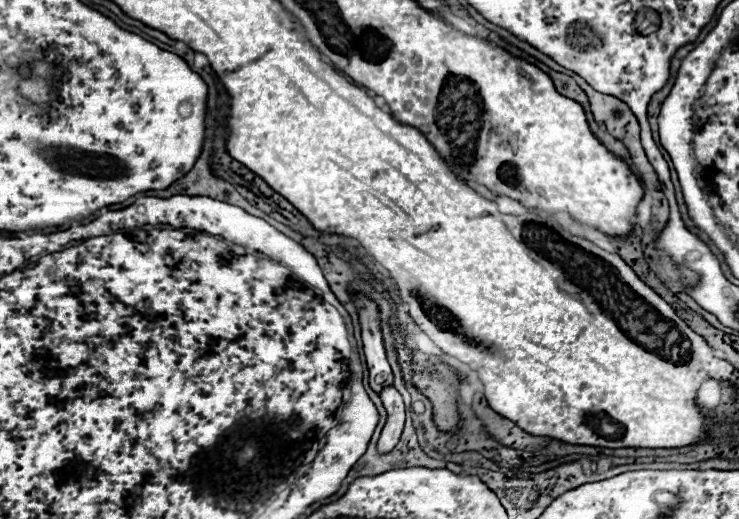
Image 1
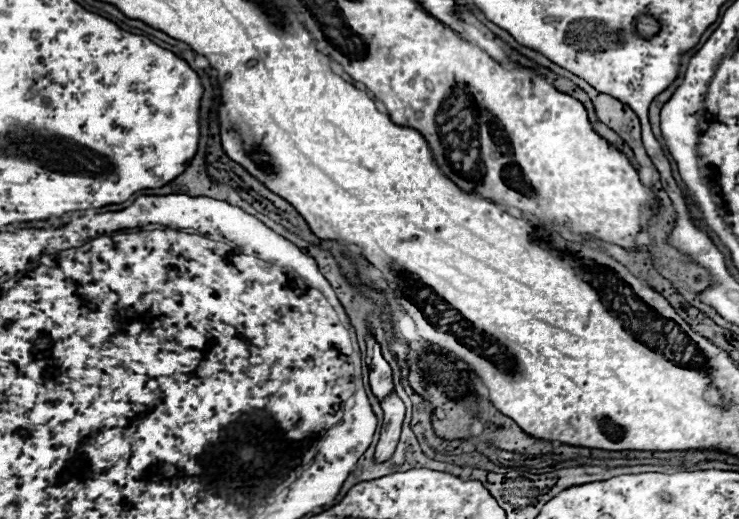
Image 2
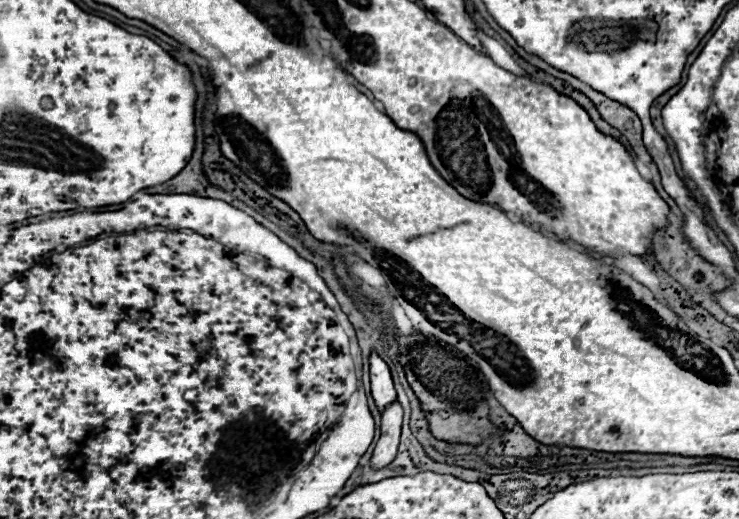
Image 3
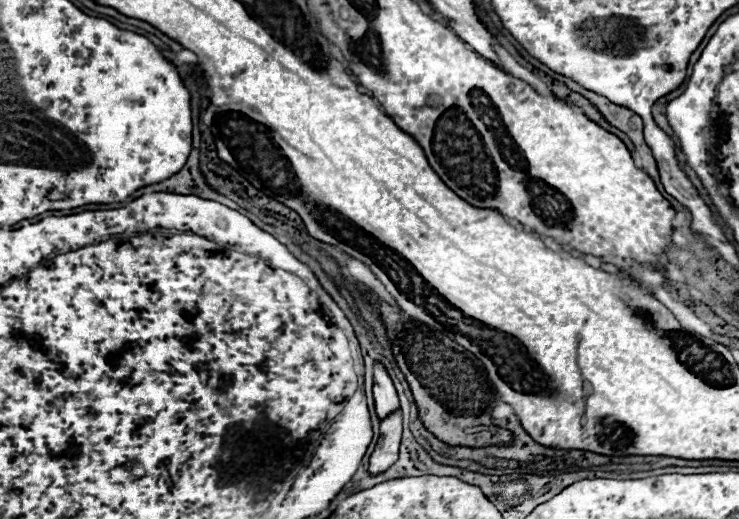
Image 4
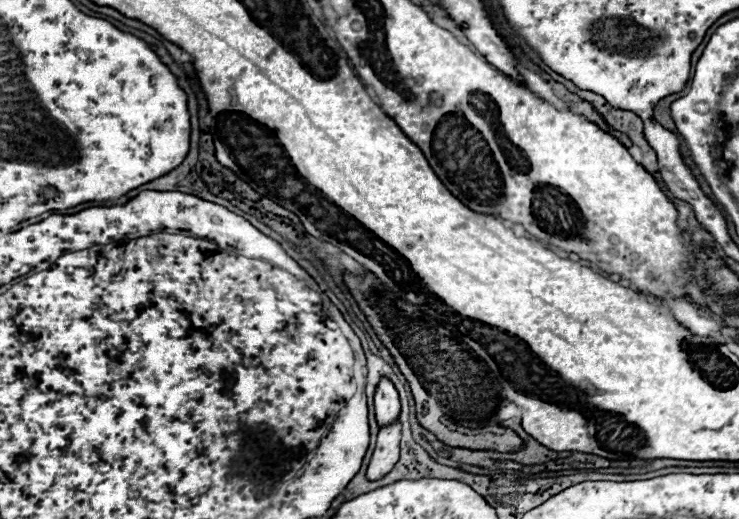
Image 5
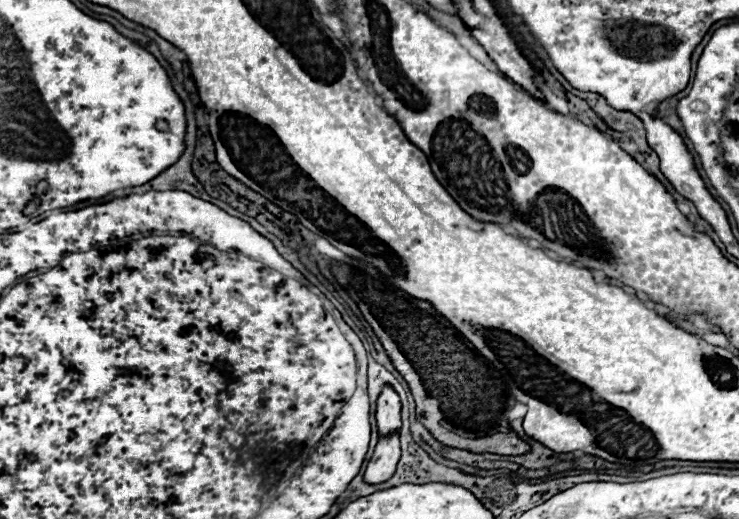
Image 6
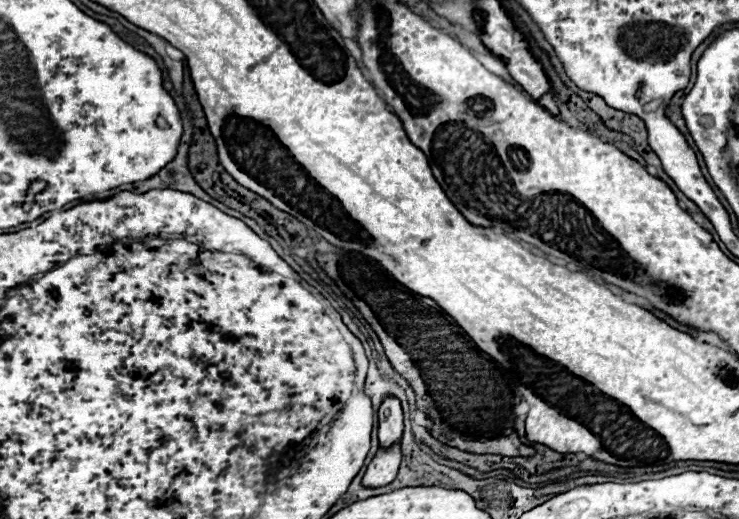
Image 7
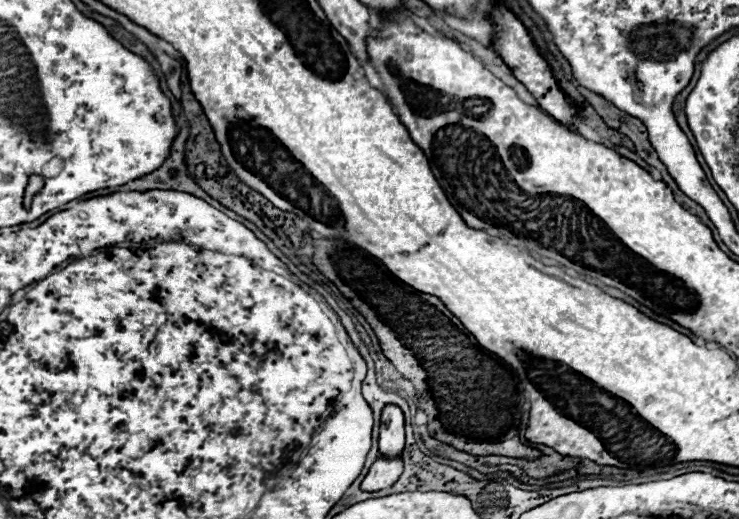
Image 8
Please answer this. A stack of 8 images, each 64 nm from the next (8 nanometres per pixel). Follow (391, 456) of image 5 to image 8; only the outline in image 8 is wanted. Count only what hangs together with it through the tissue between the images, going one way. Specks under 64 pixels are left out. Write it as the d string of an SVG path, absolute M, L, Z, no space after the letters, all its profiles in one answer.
M378 458L370 472L366 474L366 478L362 480L362 490L364 492L378 492L378 490L384 490L388 486L394 486L402 474L402 460L396 458L396 460L388 460L388 458Z

